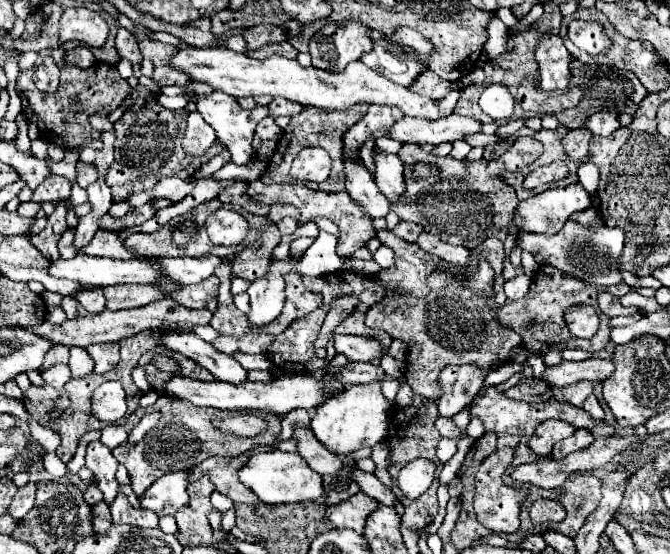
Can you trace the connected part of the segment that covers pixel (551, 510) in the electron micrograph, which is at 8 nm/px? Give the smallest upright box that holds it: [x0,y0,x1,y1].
[530,501,566,525]

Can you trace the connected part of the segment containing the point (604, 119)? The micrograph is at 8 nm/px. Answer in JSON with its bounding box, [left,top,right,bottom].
[584,111,620,137]

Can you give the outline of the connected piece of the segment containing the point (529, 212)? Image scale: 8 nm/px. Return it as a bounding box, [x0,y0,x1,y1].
[514,183,590,235]

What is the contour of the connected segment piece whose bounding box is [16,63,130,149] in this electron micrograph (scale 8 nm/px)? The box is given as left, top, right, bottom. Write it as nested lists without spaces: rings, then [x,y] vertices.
[[[94,63],[84,71],[78,71],[76,67],[60,67],[60,87],[56,93],[42,93],[40,89],[36,89],[32,81],[32,71],[20,73],[16,91],[24,99],[26,119],[38,125],[40,137],[46,143],[56,143],[66,149],[66,137],[80,137],[80,143],[100,141],[100,133],[90,127],[88,117],[94,113],[110,115],[112,105],[116,109],[126,99],[126,95],[130,93],[130,85],[126,79],[120,77],[116,65]]]

